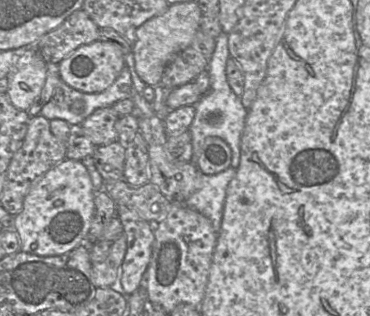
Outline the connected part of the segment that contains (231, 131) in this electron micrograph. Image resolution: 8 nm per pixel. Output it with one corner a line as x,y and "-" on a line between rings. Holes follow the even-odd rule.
222,32
218,37
215,38
215,40
216,40
216,47
208,66
208,72
209,72
209,77
210,77
210,87
209,87
208,92
202,95
198,103
195,105
195,110
196,110
195,118
189,129
191,132
192,163
196,165
201,146
207,137
219,137
223,139
231,148
231,151
232,151
231,166
236,170
240,165
241,135
244,129
248,109
246,109
243,106
241,99
233,92
233,90
230,88
227,81
226,62
230,58
230,54
228,50
228,34
-
211,113
220,113
219,123
216,123
216,124
209,123
208,117

